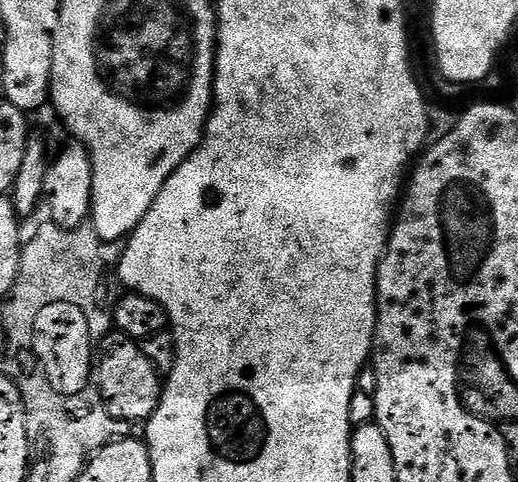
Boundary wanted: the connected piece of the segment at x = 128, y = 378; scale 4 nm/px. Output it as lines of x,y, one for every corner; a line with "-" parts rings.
117,330
107,331
106,334
106,337
101,337
100,355
96,360
96,388
98,384
102,404
106,407
105,415
111,420
145,422
162,401
163,377
156,366
148,362
139,341

